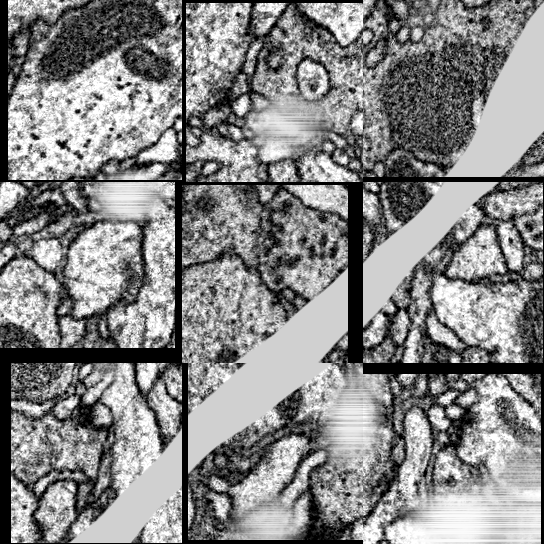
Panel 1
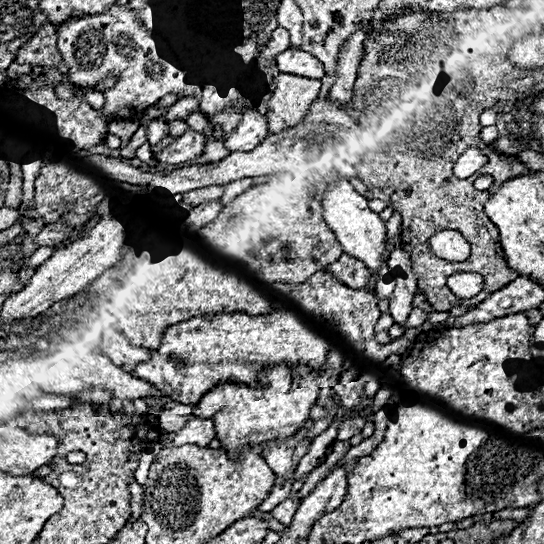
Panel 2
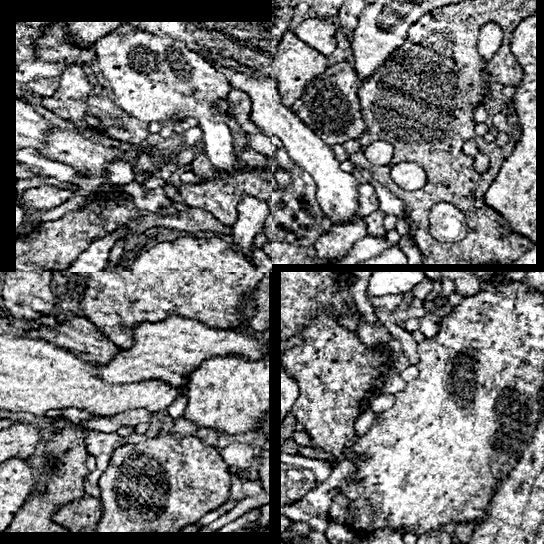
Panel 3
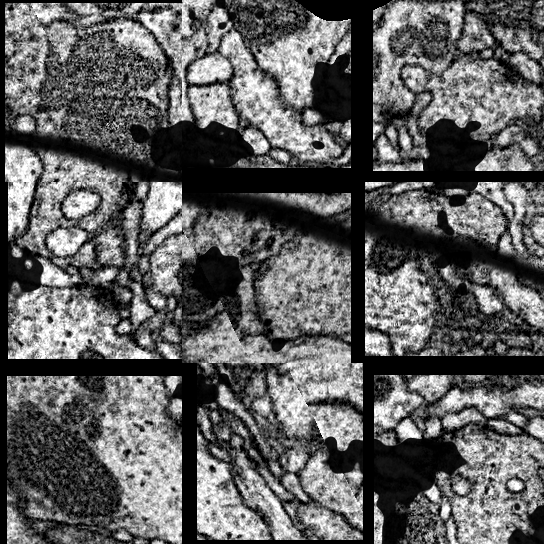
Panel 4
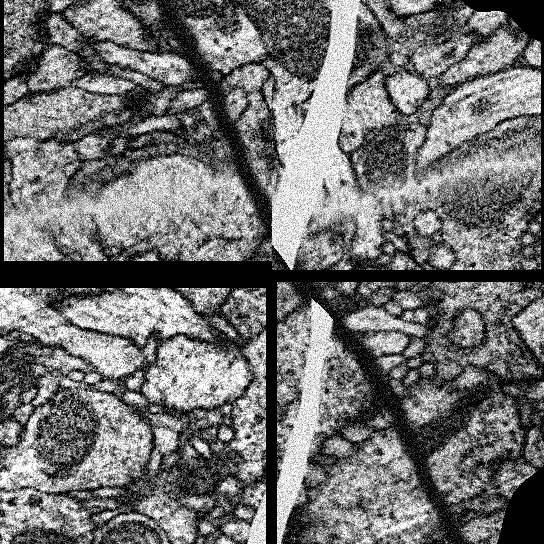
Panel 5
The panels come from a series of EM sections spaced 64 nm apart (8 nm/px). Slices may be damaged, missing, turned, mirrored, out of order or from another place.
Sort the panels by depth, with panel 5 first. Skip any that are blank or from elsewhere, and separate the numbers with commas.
5, 3, 1, 2, 4

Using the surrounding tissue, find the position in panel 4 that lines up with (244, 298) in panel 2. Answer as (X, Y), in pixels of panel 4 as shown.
(307, 323)

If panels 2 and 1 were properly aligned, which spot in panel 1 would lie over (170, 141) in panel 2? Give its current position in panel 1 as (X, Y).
(445, 383)

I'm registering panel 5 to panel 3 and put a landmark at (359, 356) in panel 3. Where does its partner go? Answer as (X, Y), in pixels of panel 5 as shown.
(348, 380)

